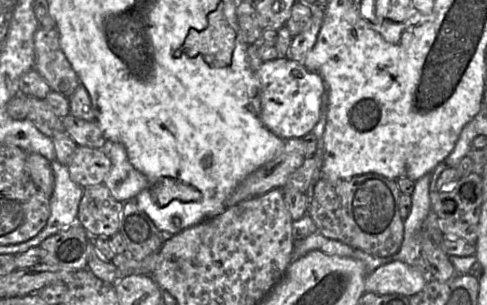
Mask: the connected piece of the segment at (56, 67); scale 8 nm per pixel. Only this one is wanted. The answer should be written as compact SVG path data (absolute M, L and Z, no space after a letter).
M39 27L34 36L34 47L35 70L47 82L50 90L68 98L80 81L61 49L56 28Z

